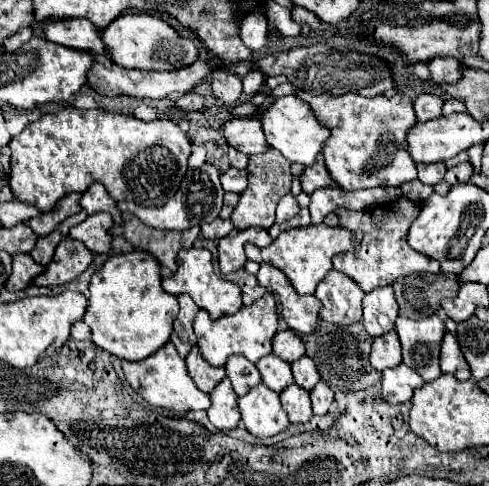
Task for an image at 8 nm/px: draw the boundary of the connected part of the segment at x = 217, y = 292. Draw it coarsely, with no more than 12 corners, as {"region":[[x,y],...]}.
{"region":[[181,249],[171,295],[187,293],[211,319],[241,309],[241,289],[215,275],[207,249]]}

